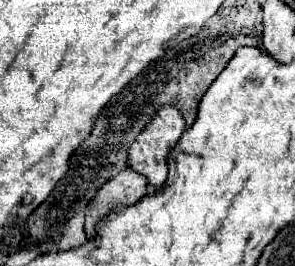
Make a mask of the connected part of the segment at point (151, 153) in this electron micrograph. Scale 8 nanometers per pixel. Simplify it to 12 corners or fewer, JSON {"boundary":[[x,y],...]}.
{"boundary":[[161,106],[127,150],[129,166],[155,188],[185,132],[179,108]]}

